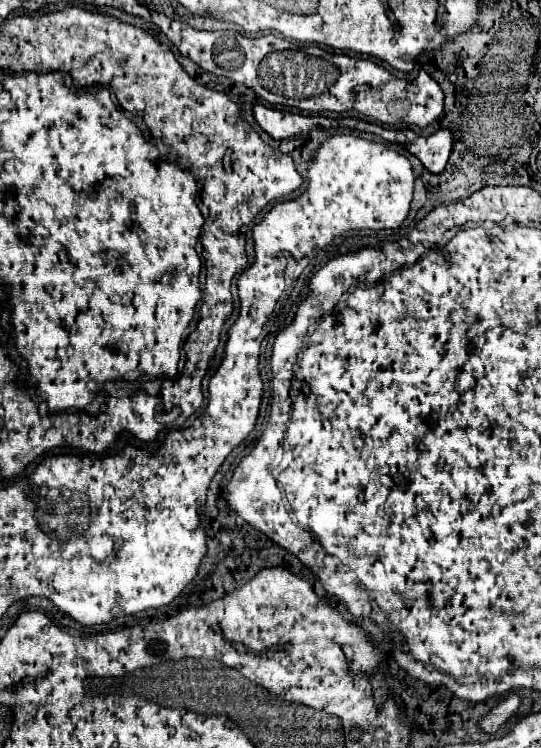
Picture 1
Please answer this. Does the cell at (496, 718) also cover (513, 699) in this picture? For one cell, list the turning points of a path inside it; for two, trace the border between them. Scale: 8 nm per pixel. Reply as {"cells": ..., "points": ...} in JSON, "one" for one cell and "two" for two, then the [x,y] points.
{"cells":"one","points":[[505,711]]}

